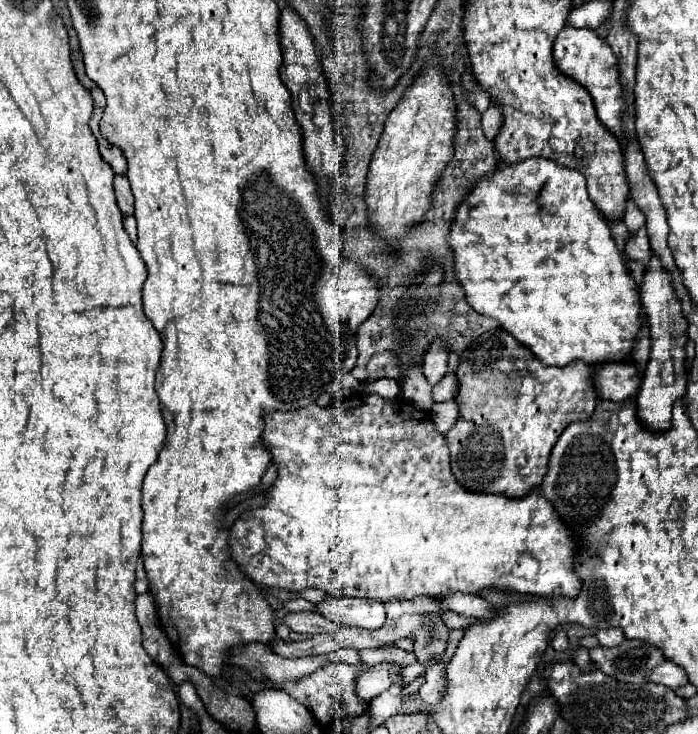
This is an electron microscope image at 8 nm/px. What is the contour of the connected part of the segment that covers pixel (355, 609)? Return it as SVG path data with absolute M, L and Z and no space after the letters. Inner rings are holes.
M325 597L315 603L317 613L339 623L361 629L379 629L385 623L385 605L375 599L349 599L349 597Z

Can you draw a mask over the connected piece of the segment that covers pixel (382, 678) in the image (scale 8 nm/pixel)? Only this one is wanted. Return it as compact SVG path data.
M387 663L373 665L373 667L369 667L369 671L365 669L361 675L357 675L357 679L359 679L357 681L357 697L361 701L371 701L391 687Z

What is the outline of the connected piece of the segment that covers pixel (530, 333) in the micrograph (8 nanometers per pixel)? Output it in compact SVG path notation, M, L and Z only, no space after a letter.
M533 157L529 161L521 161L521 165L505 165L503 169L497 169L491 177L483 177L477 181L465 203L457 209L457 217L453 221L453 229L449 235L453 253L455 253L455 267L457 267L457 279L461 287L465 289L469 305L491 319L497 319L501 327L511 333L517 341L521 341L525 347L533 351L533 355L545 363L545 365L557 365L565 367L573 361L583 361L587 365L605 365L605 363L617 363L617 361L633 361L635 351L635 339L639 337L639 331L643 327L641 319L641 299L639 299L639 285L631 277L629 269L625 267L625 259L621 251L615 245L615 239L609 229L609 221L603 217L603 213L589 201L587 189L585 189L585 177L577 173L577 169L565 169L563 165L557 165L553 161L545 161L541 157Z

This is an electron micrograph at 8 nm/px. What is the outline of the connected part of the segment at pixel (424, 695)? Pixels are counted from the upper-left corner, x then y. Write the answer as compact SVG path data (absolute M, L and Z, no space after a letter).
M433 663L427 667L425 671L425 683L419 689L419 697L425 703L435 703L441 701L441 689L445 689L445 685L441 685L441 669L445 669L443 663Z

